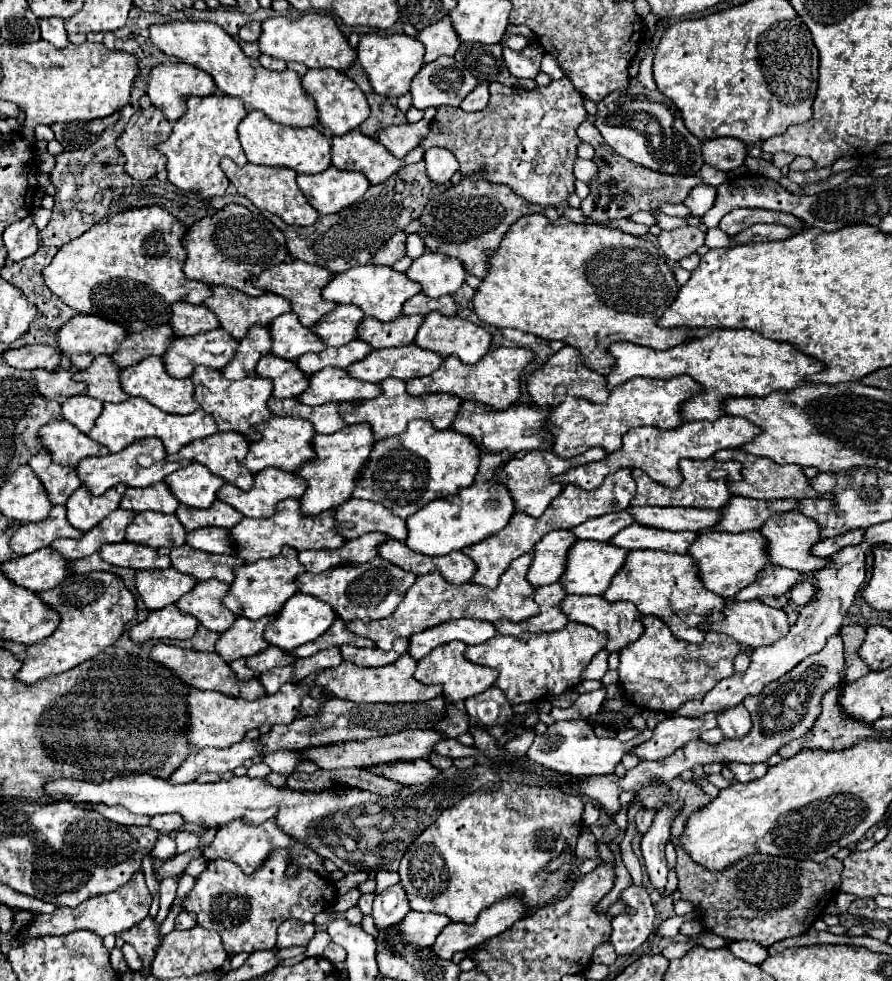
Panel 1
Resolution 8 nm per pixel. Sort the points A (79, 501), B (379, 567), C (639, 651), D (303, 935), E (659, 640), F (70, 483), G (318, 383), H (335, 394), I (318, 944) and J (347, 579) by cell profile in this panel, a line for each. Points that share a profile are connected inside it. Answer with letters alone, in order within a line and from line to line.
A
B J
C E
D
F
G H
I

